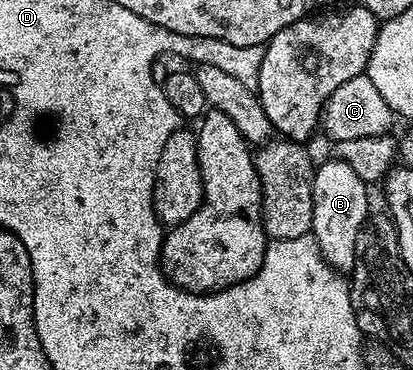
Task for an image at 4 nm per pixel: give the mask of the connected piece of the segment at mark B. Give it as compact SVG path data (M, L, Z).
M328 160L313 171L313 212L311 233L319 244L320 254L330 267L341 274L353 271L355 241L368 221L370 187L355 176L347 164Z

